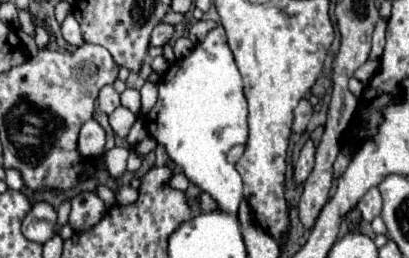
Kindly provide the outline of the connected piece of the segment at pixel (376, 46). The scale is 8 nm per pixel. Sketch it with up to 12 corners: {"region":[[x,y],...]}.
{"region":[[380,18],[372,38],[370,58],[382,56],[388,20]]}

